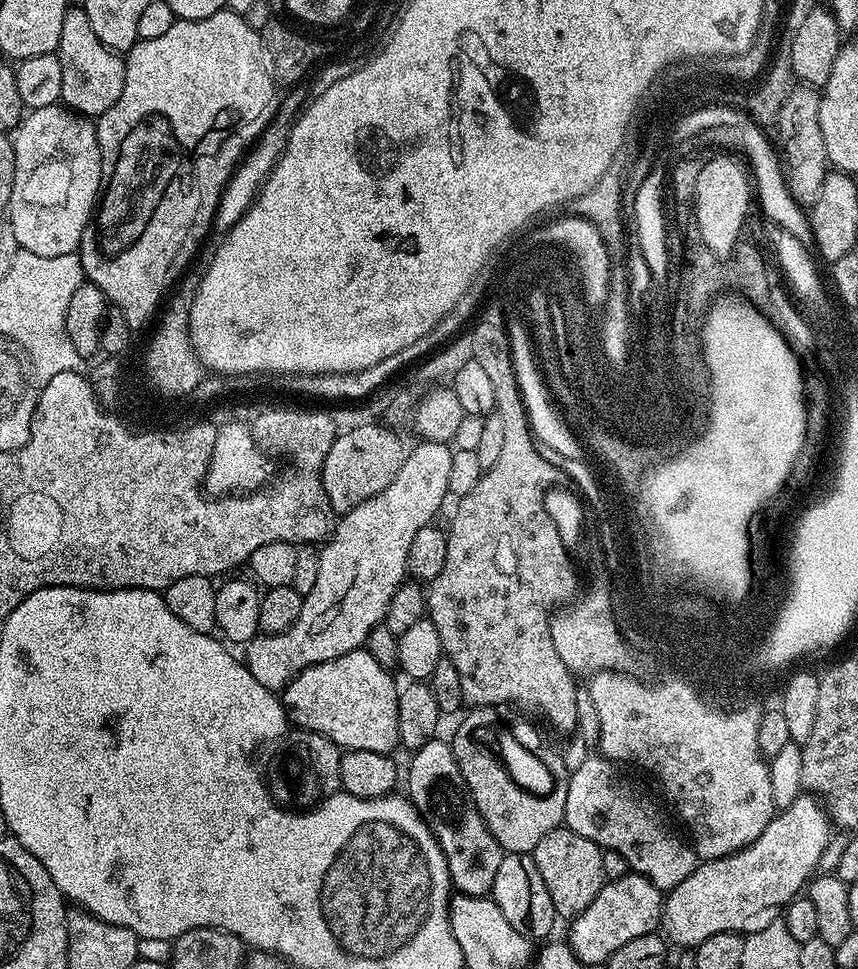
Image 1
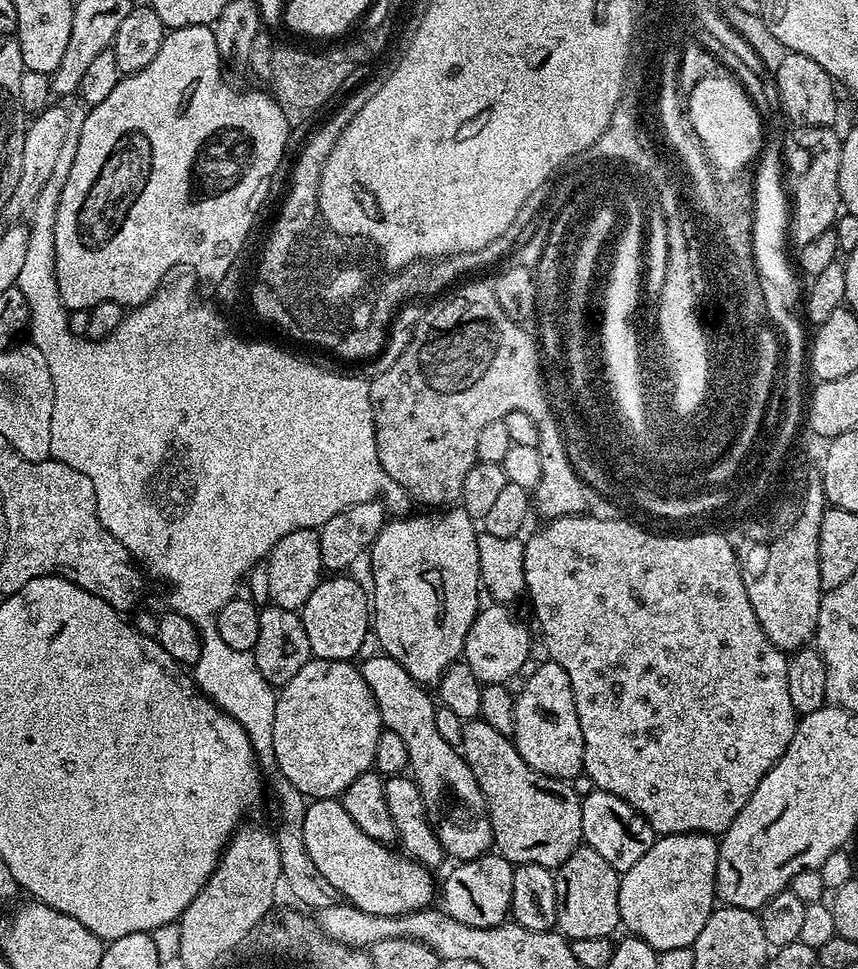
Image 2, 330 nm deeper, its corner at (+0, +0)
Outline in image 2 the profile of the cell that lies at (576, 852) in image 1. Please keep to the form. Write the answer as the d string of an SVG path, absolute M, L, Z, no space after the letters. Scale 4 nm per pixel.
M587 846L576 848L574 854L570 854L570 858L566 858L566 862L562 862L559 868L555 869L554 875L556 878L554 882L556 928L561 935L567 937L569 941L611 937L612 931L621 927L620 911L618 910L621 873L615 872L610 866L610 862L606 862L606 858L602 858L602 854L598 854L594 849Z

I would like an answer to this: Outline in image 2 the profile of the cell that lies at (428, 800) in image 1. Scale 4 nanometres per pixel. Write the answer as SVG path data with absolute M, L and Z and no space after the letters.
M383 654L372 656L363 663L361 661L359 670L366 686L370 686L370 694L374 694L381 725L387 731L398 734L398 738L402 738L406 745L410 776L416 782L416 789L420 791L424 812L428 815L428 827L432 829L436 843L451 859L453 856L453 861L456 862L485 855L493 847L493 843L484 795L470 766L466 766L453 741L451 744L440 733L440 724L436 721L437 705L429 689L410 678L410 674L406 674L400 663Z

